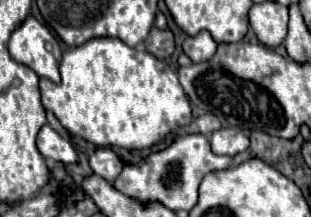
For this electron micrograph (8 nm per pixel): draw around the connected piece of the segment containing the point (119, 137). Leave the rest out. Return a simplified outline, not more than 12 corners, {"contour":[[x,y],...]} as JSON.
{"contour":[[119,38],[63,50],[45,110],[97,146],[191,122],[175,70]]}

